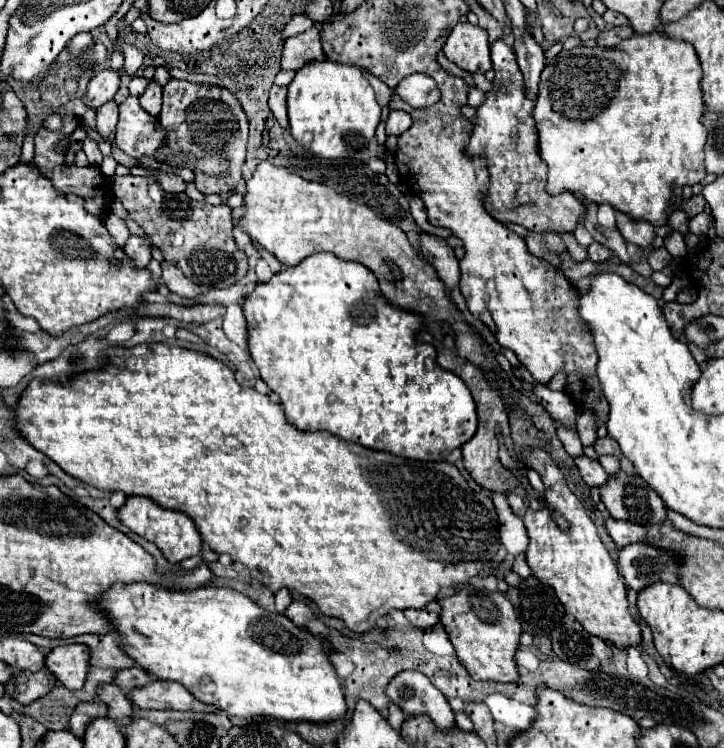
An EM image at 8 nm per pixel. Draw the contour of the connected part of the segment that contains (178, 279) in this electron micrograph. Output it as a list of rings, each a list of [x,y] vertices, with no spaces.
[[[163,262],[161,268],[163,268],[161,278],[163,278],[165,286],[167,286],[171,292],[175,292],[175,294],[179,294],[179,296],[187,296],[187,298],[195,298],[195,296],[201,294],[199,286],[195,286],[177,266],[171,266],[169,262]]]

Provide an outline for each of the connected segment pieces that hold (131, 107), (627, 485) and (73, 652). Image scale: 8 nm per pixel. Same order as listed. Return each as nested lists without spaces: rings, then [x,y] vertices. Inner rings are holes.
[[[129,96],[123,104],[119,104],[119,124],[115,144],[125,154],[133,158],[141,154],[155,156],[155,150],[159,150],[163,138],[165,130],[157,126],[157,118],[153,118],[139,106],[137,96]]]
[[[623,472],[609,476],[607,486],[601,490],[601,502],[607,506],[611,518],[627,520],[633,524],[649,526],[663,524],[667,510],[659,494],[643,482],[643,478],[627,476]]]
[[[85,644],[57,646],[45,658],[45,666],[61,680],[69,690],[79,690],[85,684],[89,672],[91,652]]]

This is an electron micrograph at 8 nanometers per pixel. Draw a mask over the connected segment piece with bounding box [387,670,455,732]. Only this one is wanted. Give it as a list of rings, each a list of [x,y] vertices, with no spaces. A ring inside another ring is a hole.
[[[399,672],[393,682],[387,684],[387,696],[407,716],[427,714],[439,730],[445,732],[455,728],[455,712],[451,710],[447,698],[421,672]]]

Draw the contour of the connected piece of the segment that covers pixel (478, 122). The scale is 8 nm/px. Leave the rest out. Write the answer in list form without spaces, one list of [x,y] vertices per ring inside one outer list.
[[[503,40],[491,46],[493,60],[493,88],[485,92],[485,100],[477,106],[473,118],[473,132],[467,144],[467,156],[483,158],[489,170],[489,188],[483,200],[485,210],[499,222],[513,222],[533,232],[573,232],[585,204],[573,194],[551,196],[545,192],[547,166],[539,158],[537,128],[533,120],[535,102],[525,98],[523,78],[515,60],[515,52]]]

